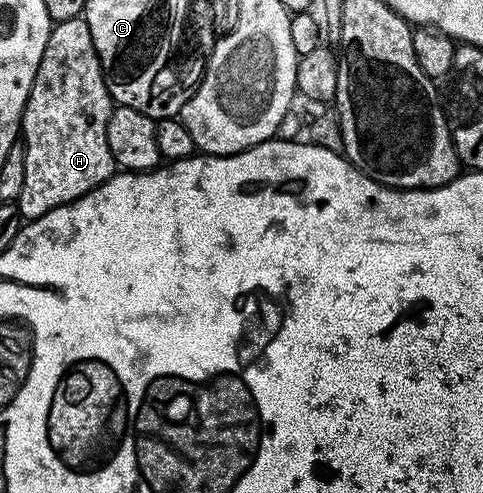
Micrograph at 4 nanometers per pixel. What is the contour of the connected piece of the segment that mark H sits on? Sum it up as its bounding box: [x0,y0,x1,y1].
[18,17,117,220]

